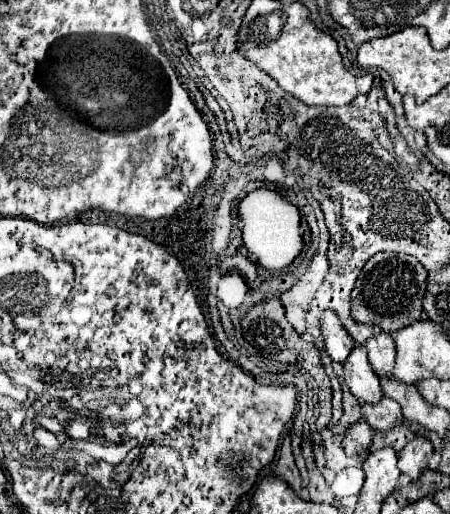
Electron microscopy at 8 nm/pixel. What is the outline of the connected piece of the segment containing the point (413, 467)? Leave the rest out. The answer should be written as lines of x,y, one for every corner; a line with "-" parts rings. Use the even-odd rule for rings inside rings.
415,436
411,442
405,444
403,450
399,450
399,470
405,472
411,480
419,478
421,470
429,466
429,460
433,456
433,446
425,436

